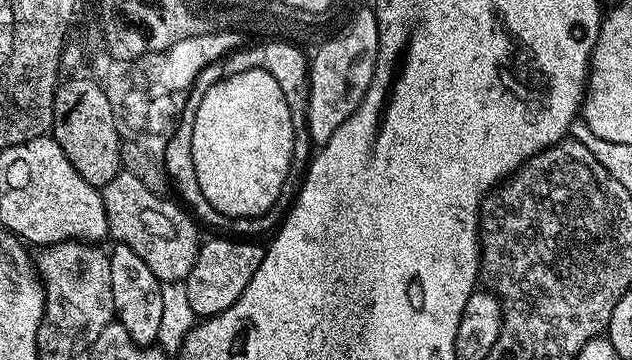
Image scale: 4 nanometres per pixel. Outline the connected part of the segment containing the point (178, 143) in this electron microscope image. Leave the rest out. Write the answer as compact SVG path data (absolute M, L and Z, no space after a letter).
M235 52L235 60L225 56L212 62L209 66L205 66L205 70L201 70L201 74L197 74L195 84L192 86L185 106L180 115L177 117L176 127L165 150L165 164L168 179L171 181L172 187L176 188L179 196L178 199L190 210L196 221L199 221L204 227L211 226L213 228L223 228L224 233L239 238L257 238L259 234L272 233L281 223L283 217L295 203L295 198L299 194L299 186L303 182L303 177L307 175L307 165L313 159L313 141L309 134L309 118L307 111L303 109L303 88L281 88L281 94L291 92L291 101L289 101L289 114L293 118L293 158L289 166L289 174L285 178L285 184L282 186L281 192L278 193L277 200L274 202L270 210L260 213L258 216L250 216L249 218L231 219L229 216L221 214L220 211L214 210L210 205L205 194L201 194L201 186L197 181L197 170L194 169L193 163L193 125L196 118L197 106L201 106L201 98L205 94L205 90L209 90L209 86L213 86L219 80L224 80L226 76L233 74L241 74L245 71L246 66L243 60L239 60L239 56Z

